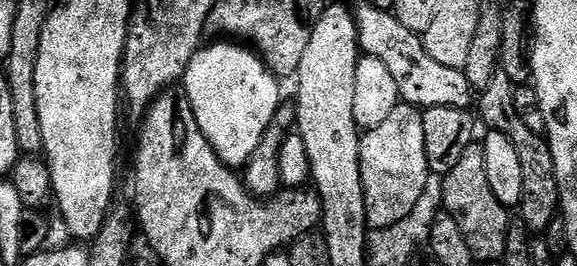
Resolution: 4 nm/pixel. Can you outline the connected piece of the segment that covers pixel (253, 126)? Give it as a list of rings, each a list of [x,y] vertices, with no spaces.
[[[218,40],[197,50],[182,79],[195,120],[226,166],[243,168],[282,105],[279,79],[253,49],[238,42]]]

